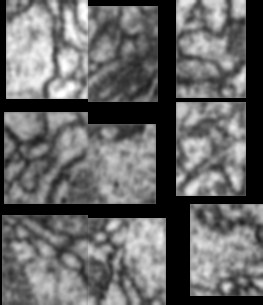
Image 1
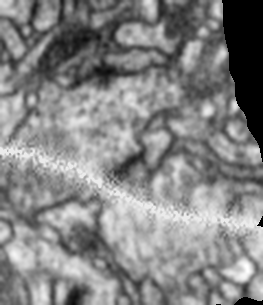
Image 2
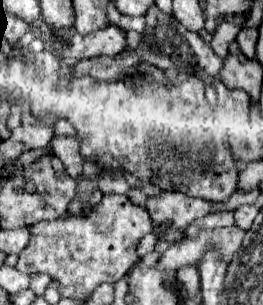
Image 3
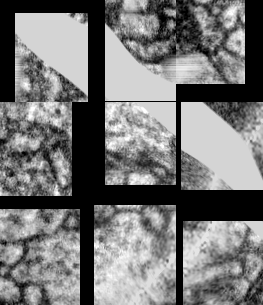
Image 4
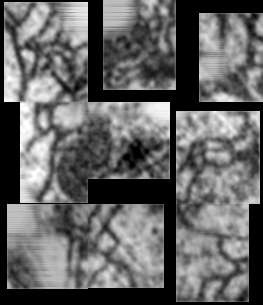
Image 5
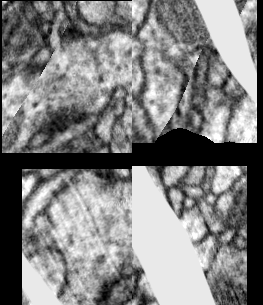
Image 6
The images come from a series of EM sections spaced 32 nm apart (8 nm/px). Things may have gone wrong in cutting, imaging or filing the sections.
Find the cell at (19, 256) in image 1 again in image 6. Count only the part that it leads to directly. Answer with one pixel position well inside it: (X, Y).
(132, 75)

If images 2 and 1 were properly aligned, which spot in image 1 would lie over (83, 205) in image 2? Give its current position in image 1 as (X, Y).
(98, 246)

